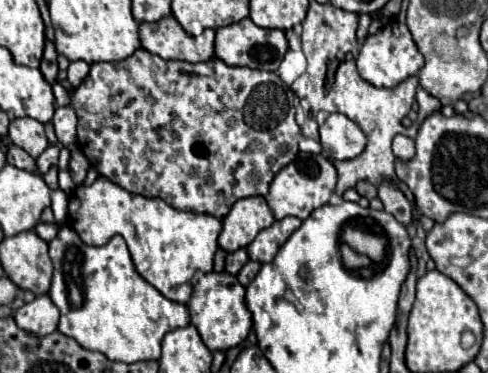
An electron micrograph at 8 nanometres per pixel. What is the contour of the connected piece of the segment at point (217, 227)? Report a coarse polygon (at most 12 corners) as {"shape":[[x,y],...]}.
{"shape":[[105,177],[69,195],[83,243],[121,235],[137,273],[189,303],[221,221]]}

